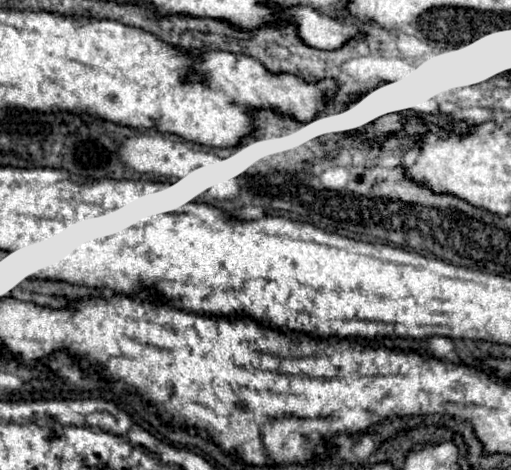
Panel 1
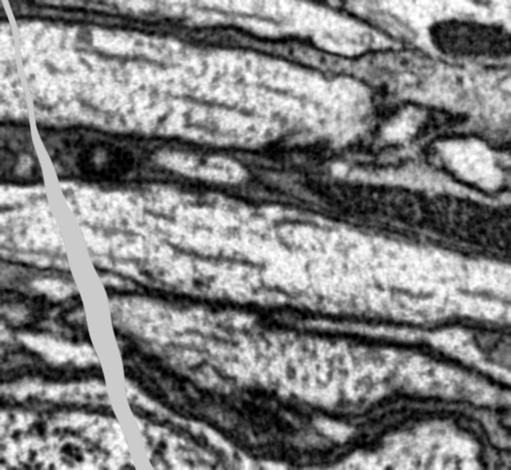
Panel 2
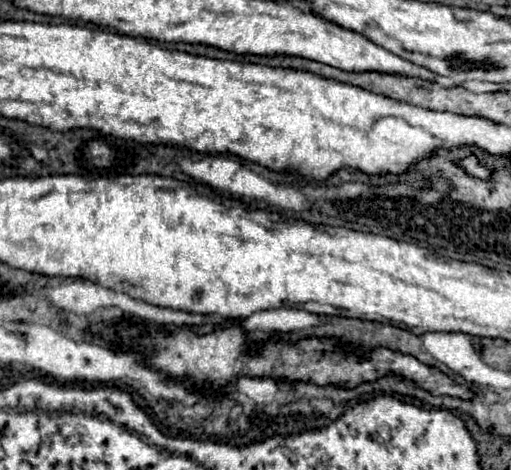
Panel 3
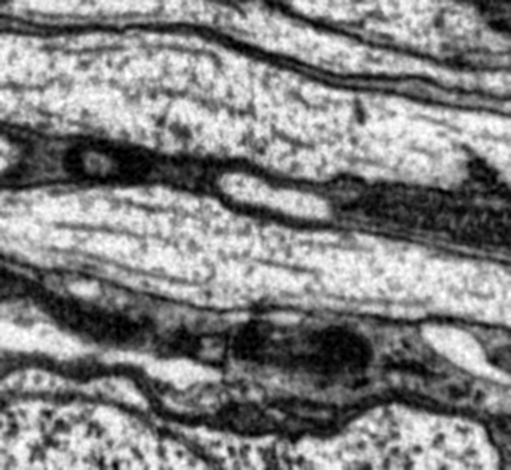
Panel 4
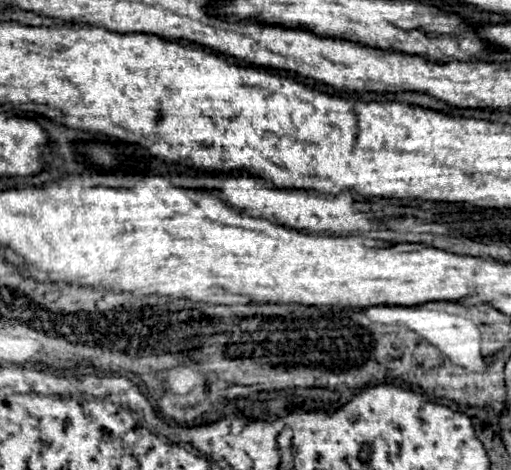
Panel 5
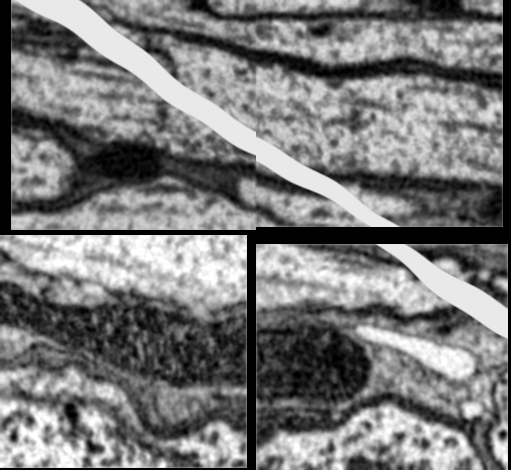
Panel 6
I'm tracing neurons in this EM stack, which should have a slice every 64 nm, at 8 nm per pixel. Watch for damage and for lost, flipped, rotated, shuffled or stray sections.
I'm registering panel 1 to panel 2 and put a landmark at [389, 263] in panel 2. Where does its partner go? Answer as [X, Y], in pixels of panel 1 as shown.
[387, 277]

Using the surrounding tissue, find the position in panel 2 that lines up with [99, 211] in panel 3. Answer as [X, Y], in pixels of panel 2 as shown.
[104, 210]

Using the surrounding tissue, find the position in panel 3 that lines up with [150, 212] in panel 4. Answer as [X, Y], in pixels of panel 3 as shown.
[142, 203]

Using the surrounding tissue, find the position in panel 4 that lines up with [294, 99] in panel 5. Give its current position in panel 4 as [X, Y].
[292, 89]

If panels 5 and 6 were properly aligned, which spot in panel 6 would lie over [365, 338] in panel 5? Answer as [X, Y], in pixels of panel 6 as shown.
[355, 358]

